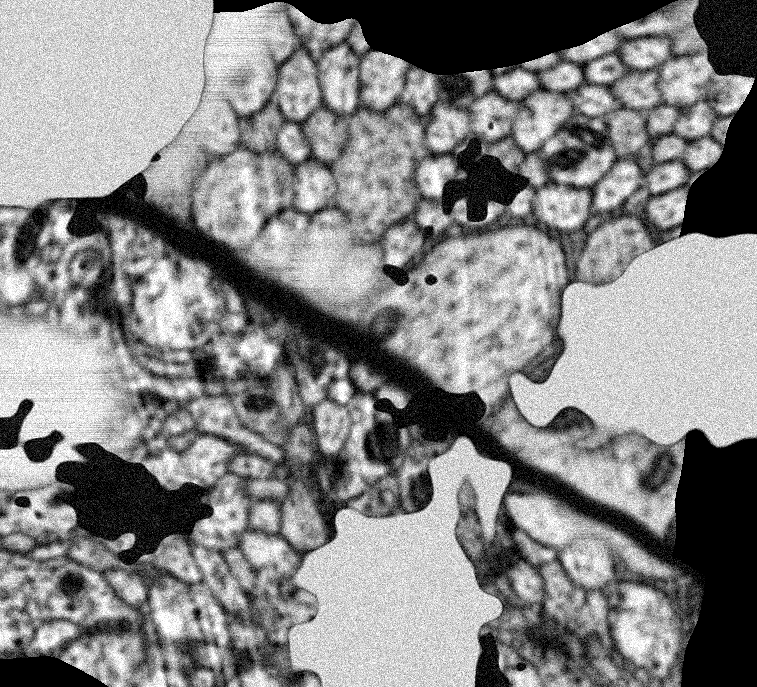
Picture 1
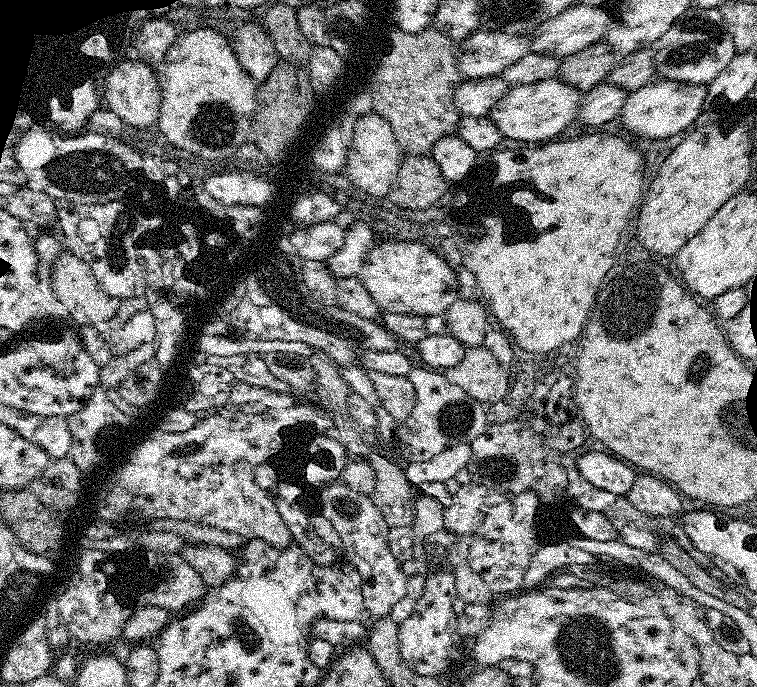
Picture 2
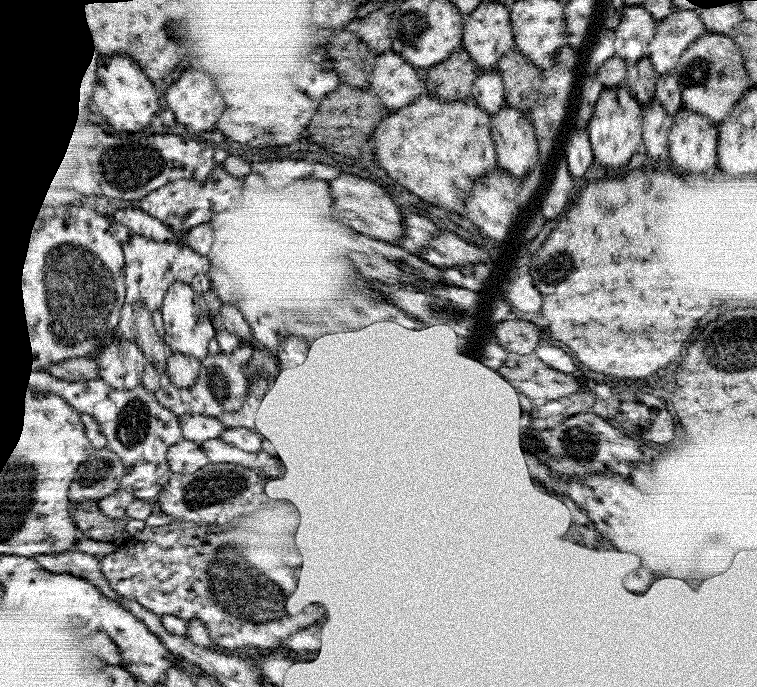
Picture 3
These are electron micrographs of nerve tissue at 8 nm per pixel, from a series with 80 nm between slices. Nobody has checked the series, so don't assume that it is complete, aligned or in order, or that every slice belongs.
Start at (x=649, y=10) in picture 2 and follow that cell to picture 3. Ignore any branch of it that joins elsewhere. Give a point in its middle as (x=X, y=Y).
(x=676, y=32)

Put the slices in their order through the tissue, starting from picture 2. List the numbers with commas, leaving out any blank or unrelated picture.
2, 1, 3

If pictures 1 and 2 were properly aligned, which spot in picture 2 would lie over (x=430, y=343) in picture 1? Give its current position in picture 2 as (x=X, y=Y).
(x=522, y=249)

